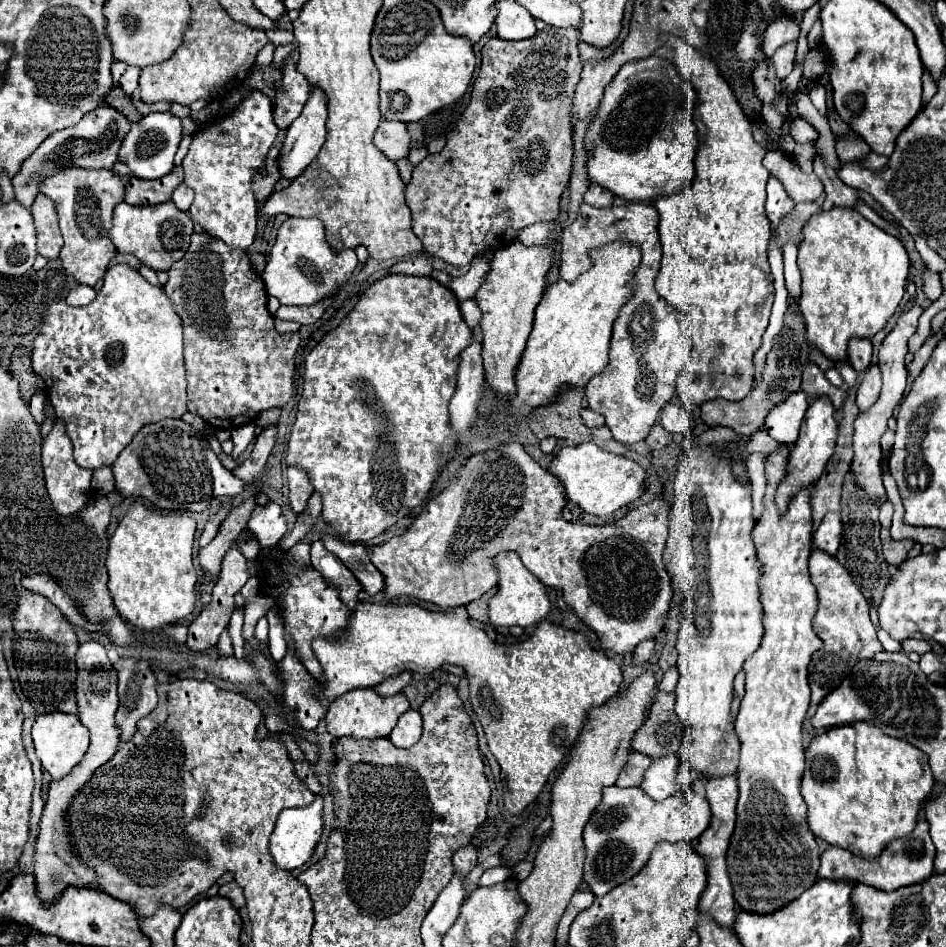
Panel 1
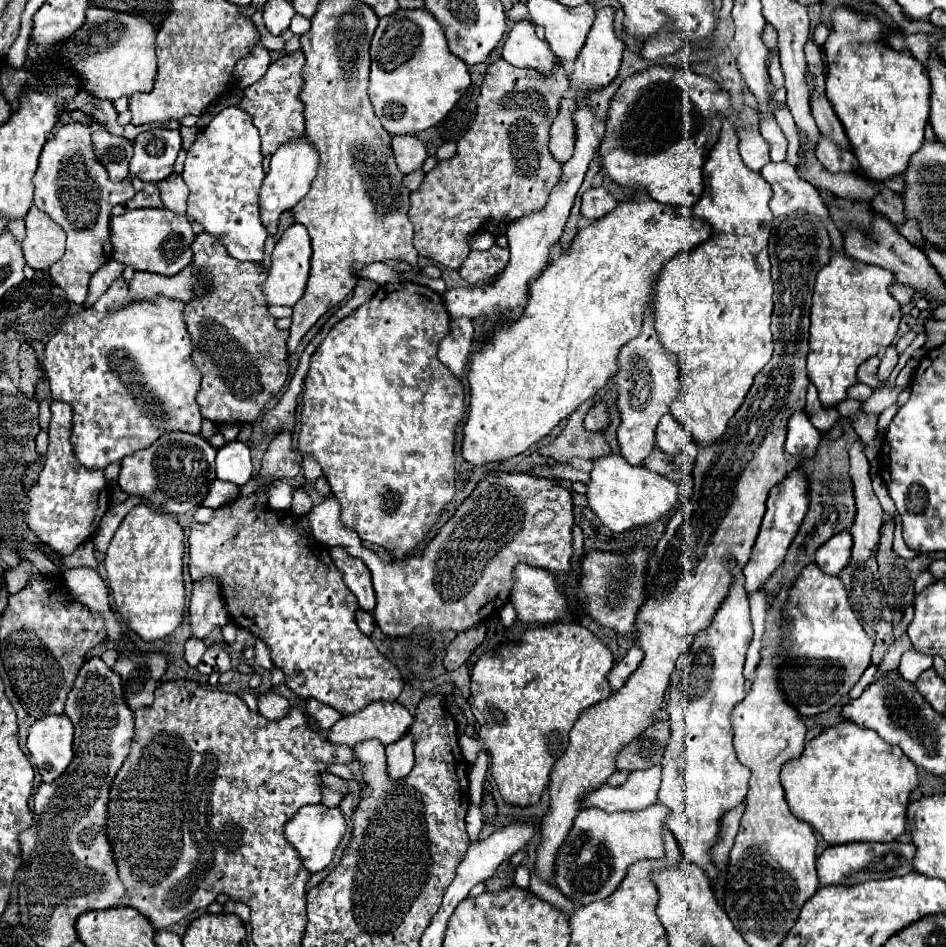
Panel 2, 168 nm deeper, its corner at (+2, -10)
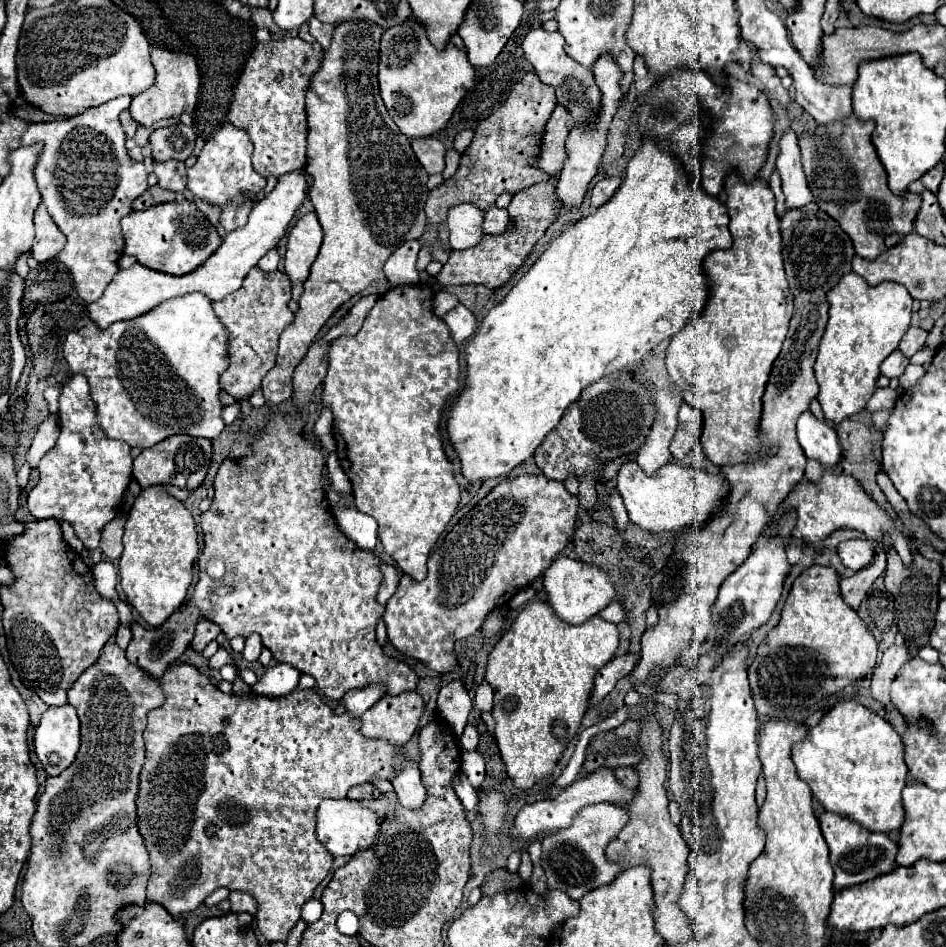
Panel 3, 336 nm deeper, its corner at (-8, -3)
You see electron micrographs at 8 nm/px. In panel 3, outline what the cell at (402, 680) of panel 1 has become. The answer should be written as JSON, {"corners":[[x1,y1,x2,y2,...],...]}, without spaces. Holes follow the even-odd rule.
{"corners":[[271,416,265,436,253,442,253,450,237,460,227,458,217,470,213,504,201,514,205,546,199,556,199,580,193,596,155,630,145,630,139,624,131,624,133,638,125,650,125,656,151,678,159,680,171,662,185,652,193,640,197,620,205,616,219,624,227,638,247,638,249,634,257,632,263,640,263,646,273,652,277,662,291,664,313,676,319,692,331,700,341,700,347,690,367,686,383,686,385,694,389,696,415,690,419,682,417,674,407,664,389,658,375,638,375,624,385,612,385,608,375,600,381,584,381,572,377,568,379,558,373,552,357,548,337,528,329,500,319,482,325,466,323,452,313,442,303,440,301,428,301,418],[219,554,223,554,227,572,221,580,215,580,205,568,207,562]]}

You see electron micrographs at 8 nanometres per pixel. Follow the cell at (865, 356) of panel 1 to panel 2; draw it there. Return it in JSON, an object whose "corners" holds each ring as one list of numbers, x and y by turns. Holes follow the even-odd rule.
{"corners":[[871,357,871,359,867,359,861,367,859,367,859,371,857,371,857,379,859,379,859,383,867,383,869,387,879,387,879,379,877,379,877,369,879,369,879,357]]}

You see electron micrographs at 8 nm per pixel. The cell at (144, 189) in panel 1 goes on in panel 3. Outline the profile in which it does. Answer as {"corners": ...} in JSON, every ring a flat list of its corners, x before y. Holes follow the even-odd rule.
{"corners":[[151,186,147,188,141,198,137,198,133,204,135,210,143,210,143,208,149,208,149,206,155,206,155,204,163,204,163,202,173,202,175,200,175,192,169,192,169,190,163,190,159,186]]}

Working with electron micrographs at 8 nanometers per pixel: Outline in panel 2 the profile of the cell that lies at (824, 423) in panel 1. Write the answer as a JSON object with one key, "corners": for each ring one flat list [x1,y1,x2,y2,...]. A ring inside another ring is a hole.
{"corners":[[793,469,787,479,783,479,779,485,775,485,771,489,769,499,767,499,767,513,765,513,765,519,761,523,761,531,759,531,757,541,753,545,749,563,743,567,745,591,747,593,755,593,757,589,761,589,767,583,767,579,785,561,787,549,789,549,791,541,795,539,795,535,799,531,799,525,801,525,801,521,803,521,803,517,807,513,807,507,809,507,807,495,809,495,809,483,807,483,801,469]]}

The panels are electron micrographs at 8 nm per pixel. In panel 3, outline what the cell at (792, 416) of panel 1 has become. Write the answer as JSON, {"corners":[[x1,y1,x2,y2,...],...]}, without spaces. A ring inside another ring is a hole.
{"corners":[[809,410,797,420,797,438,807,458,817,460,825,468,833,468,841,460,841,446,835,430,817,420]]}

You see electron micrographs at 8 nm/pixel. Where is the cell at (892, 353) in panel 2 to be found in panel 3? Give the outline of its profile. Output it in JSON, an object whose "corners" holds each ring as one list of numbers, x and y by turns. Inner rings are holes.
{"corners":[[911,326,911,328,905,332,905,336,903,336,901,342,899,342,899,350,905,354,905,358,911,358,917,350,923,348,925,336,927,336,927,332,921,330,919,326]]}

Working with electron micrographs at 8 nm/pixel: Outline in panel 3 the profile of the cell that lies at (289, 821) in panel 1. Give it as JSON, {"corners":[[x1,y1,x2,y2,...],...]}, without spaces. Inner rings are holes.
{"corners":[[329,798,329,800,323,800,317,808,317,838,335,858,353,856,357,850,369,848,375,842,375,834,379,832,381,820,383,820,381,816,371,812,357,800]]}

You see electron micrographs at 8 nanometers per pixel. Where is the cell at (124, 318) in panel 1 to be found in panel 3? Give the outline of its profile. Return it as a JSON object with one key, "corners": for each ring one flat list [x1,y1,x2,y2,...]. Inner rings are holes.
{"corners":[[203,294,167,300,107,330,89,320,81,330,67,334,63,356,69,362,69,376,59,388,77,374,89,378,97,424,109,440,151,448,173,434,213,440,225,428,217,394,219,376,229,366,227,332]]}

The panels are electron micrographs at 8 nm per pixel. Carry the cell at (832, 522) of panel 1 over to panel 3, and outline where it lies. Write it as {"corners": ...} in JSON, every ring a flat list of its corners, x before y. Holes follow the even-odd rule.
{"corners":[[863,538,847,540,847,542,839,544,837,554,839,554,841,564,855,572,857,568,863,568,865,564,869,564,869,560,873,558,873,544]]}

